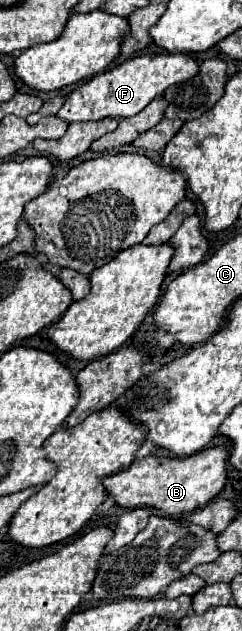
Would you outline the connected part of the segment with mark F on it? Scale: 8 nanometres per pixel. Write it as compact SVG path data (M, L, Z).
M144 54L124 60L122 64L104 70L78 86L58 110L58 118L66 122L86 122L100 120L106 116L112 118L128 118L136 116L144 110L156 96L162 96L164 90L176 82L186 82L194 78L198 70L198 62L190 54Z

